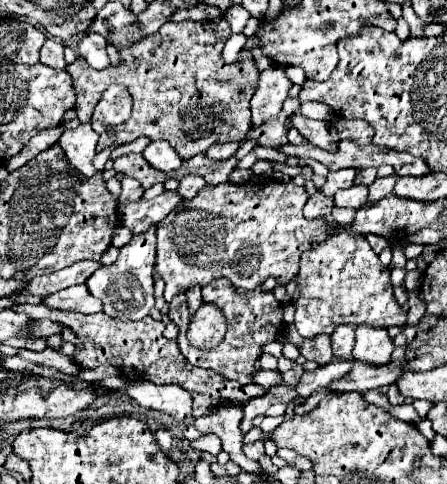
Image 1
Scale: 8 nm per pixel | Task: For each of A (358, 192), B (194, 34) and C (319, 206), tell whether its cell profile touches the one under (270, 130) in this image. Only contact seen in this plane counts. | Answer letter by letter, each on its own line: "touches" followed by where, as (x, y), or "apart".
A: apart
B: touches (247, 131)
C: apart

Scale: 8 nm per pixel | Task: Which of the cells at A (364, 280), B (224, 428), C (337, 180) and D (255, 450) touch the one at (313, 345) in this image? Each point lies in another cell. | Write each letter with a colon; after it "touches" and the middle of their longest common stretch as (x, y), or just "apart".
A: touches (316, 335)
B: apart
C: apart
D: apart

